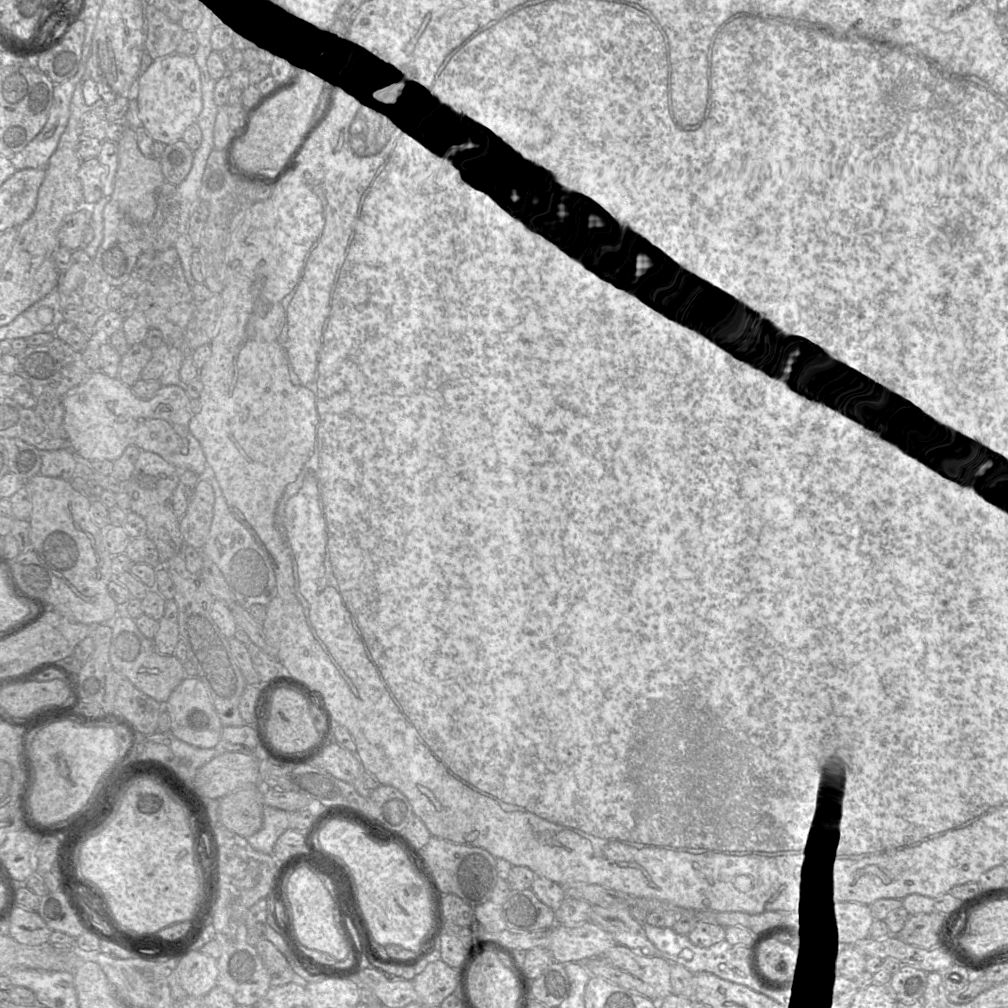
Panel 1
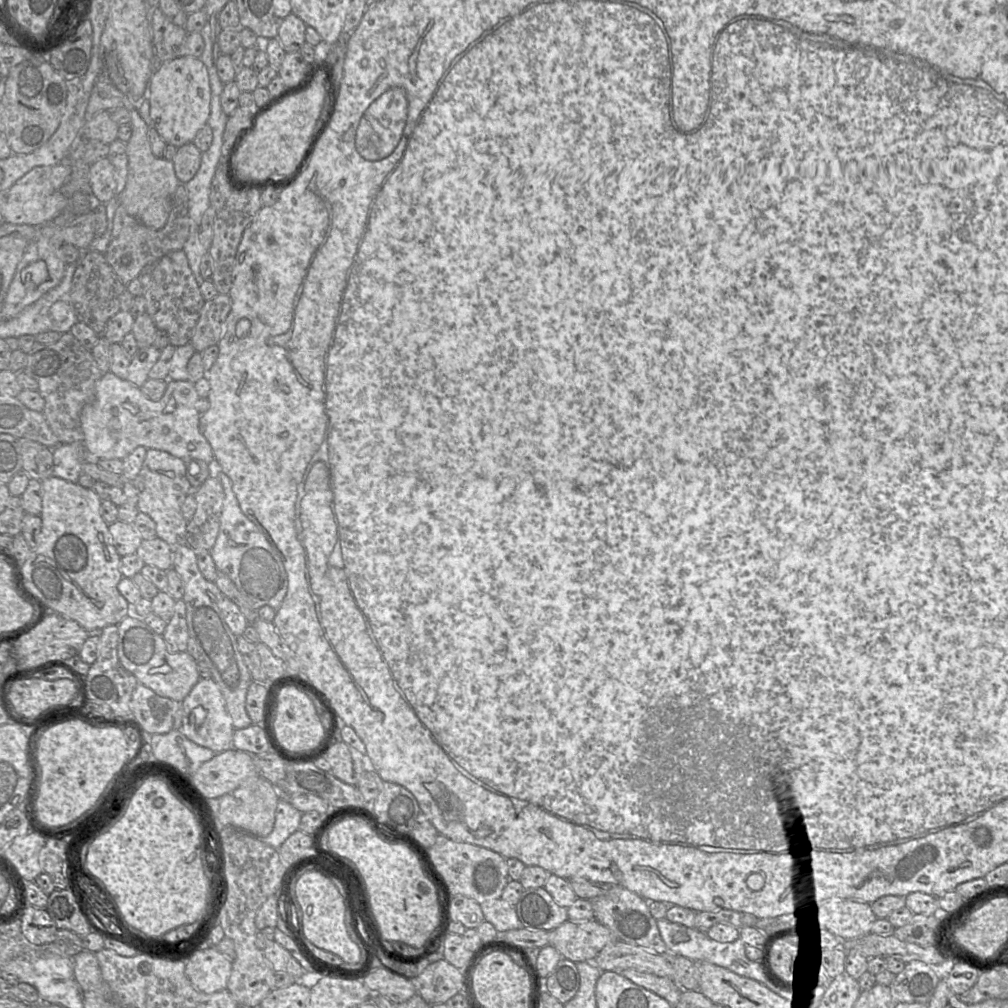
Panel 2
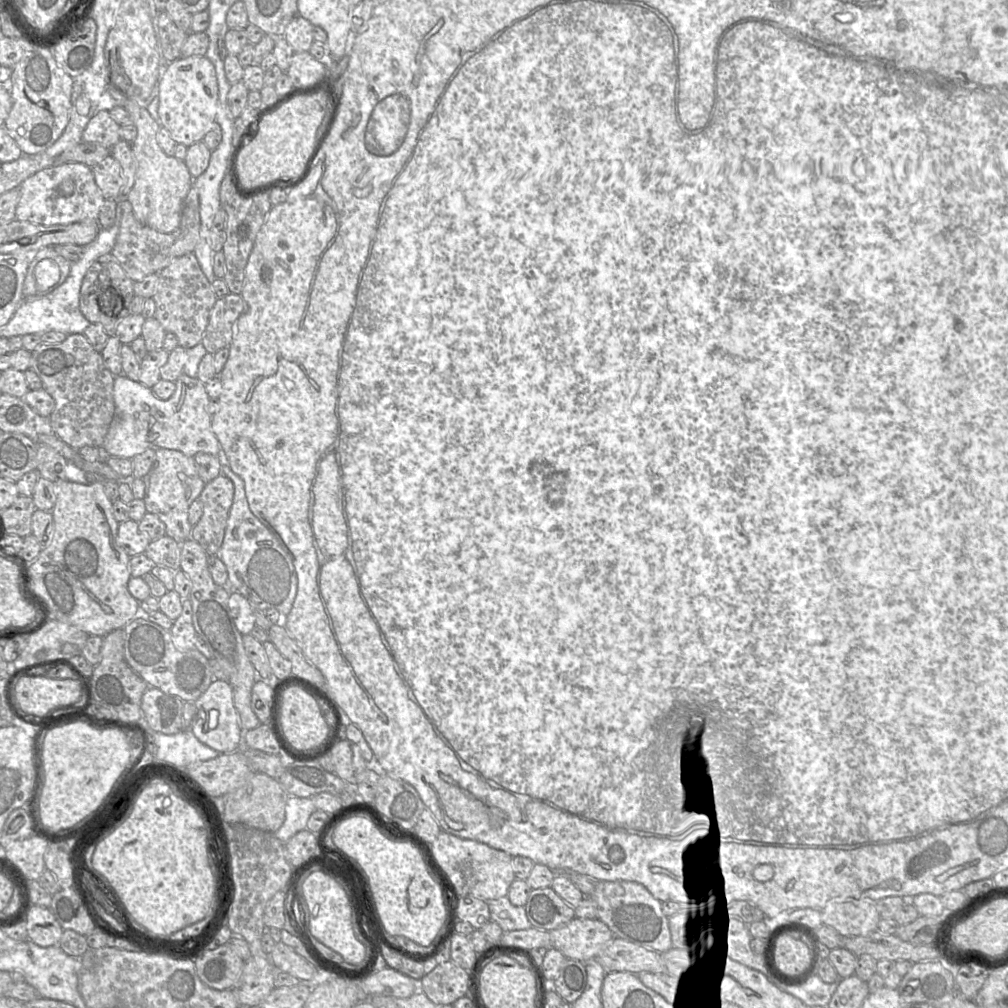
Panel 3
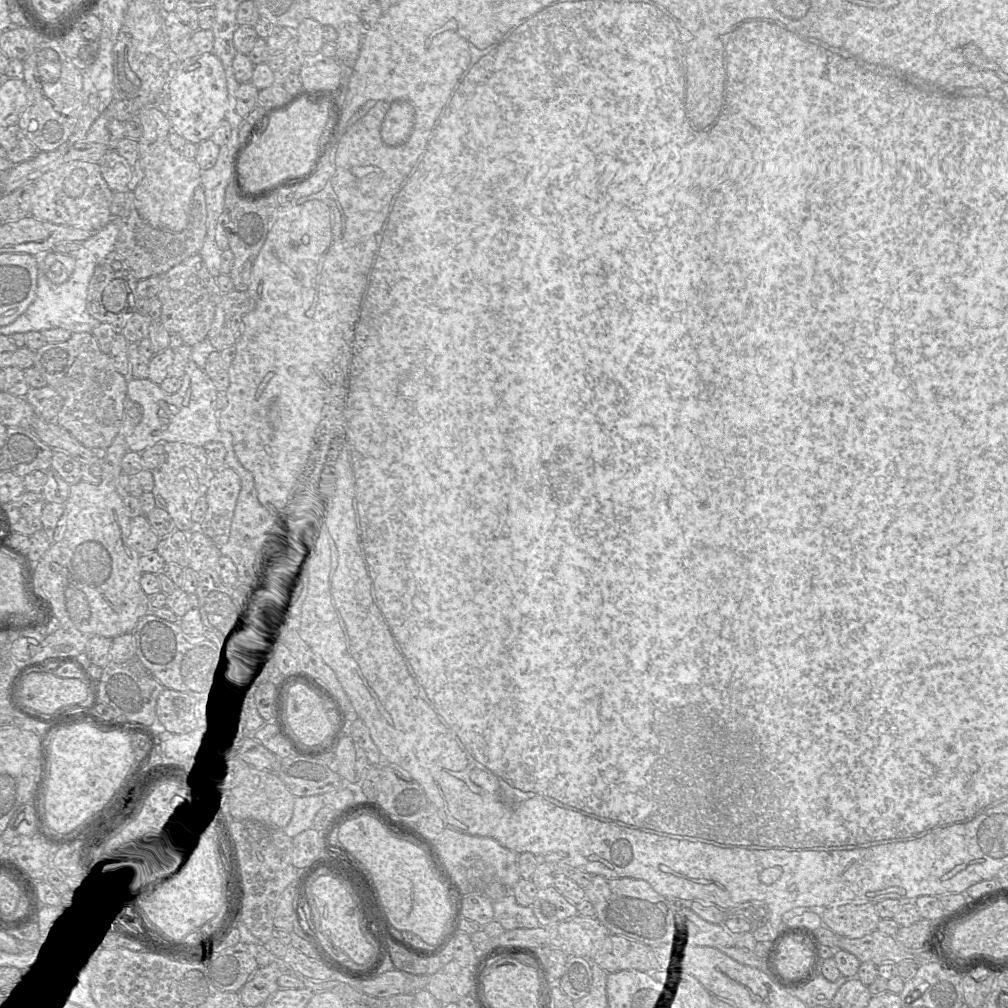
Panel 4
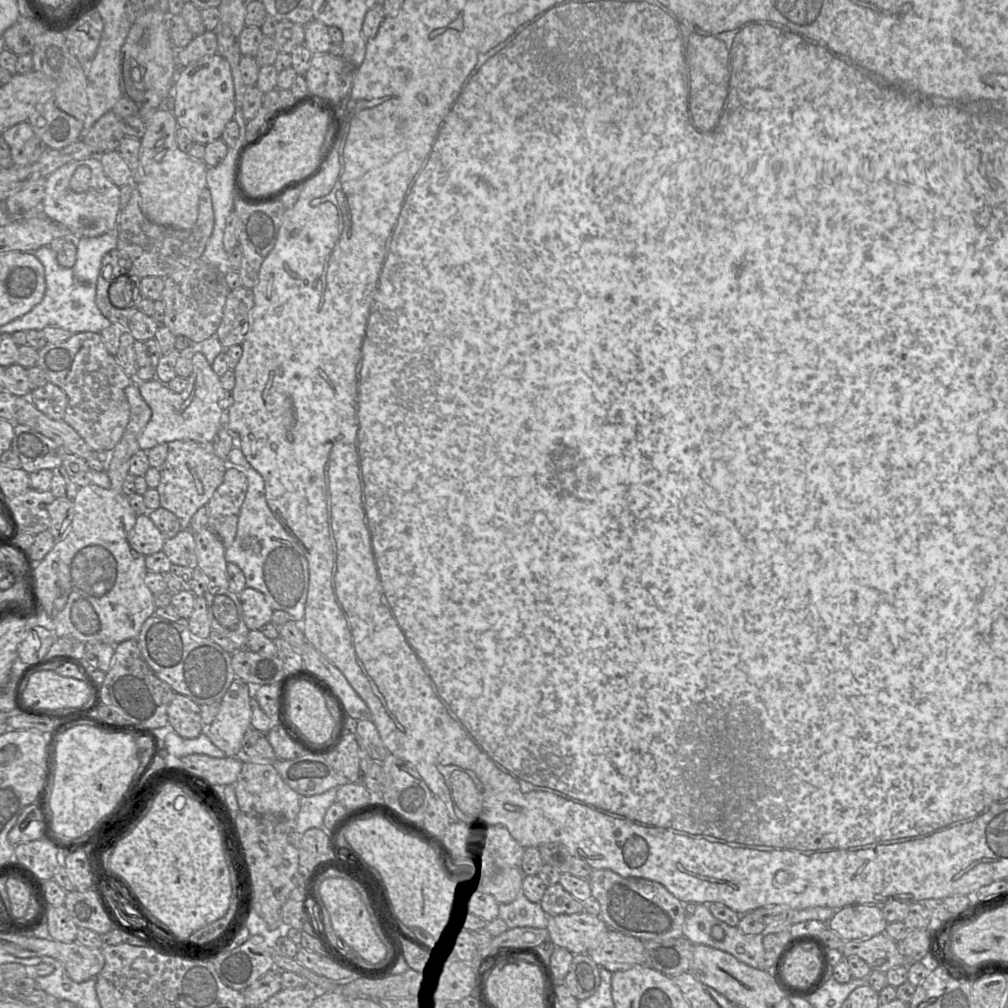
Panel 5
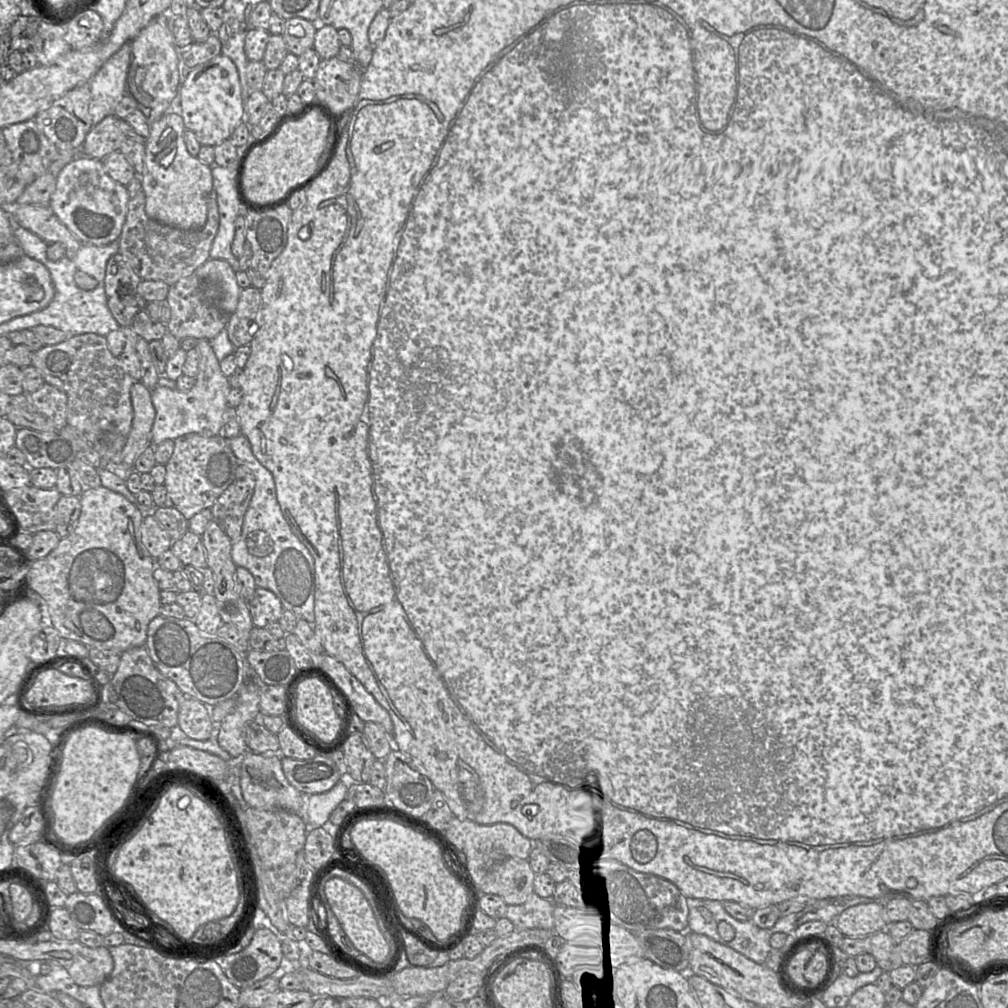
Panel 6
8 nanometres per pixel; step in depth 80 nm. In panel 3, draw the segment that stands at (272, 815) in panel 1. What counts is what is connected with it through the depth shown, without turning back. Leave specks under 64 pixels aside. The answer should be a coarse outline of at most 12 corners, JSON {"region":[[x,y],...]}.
{"region":[[288,797],[275,836],[286,843],[305,830],[315,811],[311,798]]}

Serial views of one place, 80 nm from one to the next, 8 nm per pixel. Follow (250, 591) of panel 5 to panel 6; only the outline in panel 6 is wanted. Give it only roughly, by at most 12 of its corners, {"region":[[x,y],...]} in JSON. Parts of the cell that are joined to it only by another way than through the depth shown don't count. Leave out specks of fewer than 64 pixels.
{"region":[[257,588],[248,603],[254,627],[278,622],[283,606],[271,591]]}

